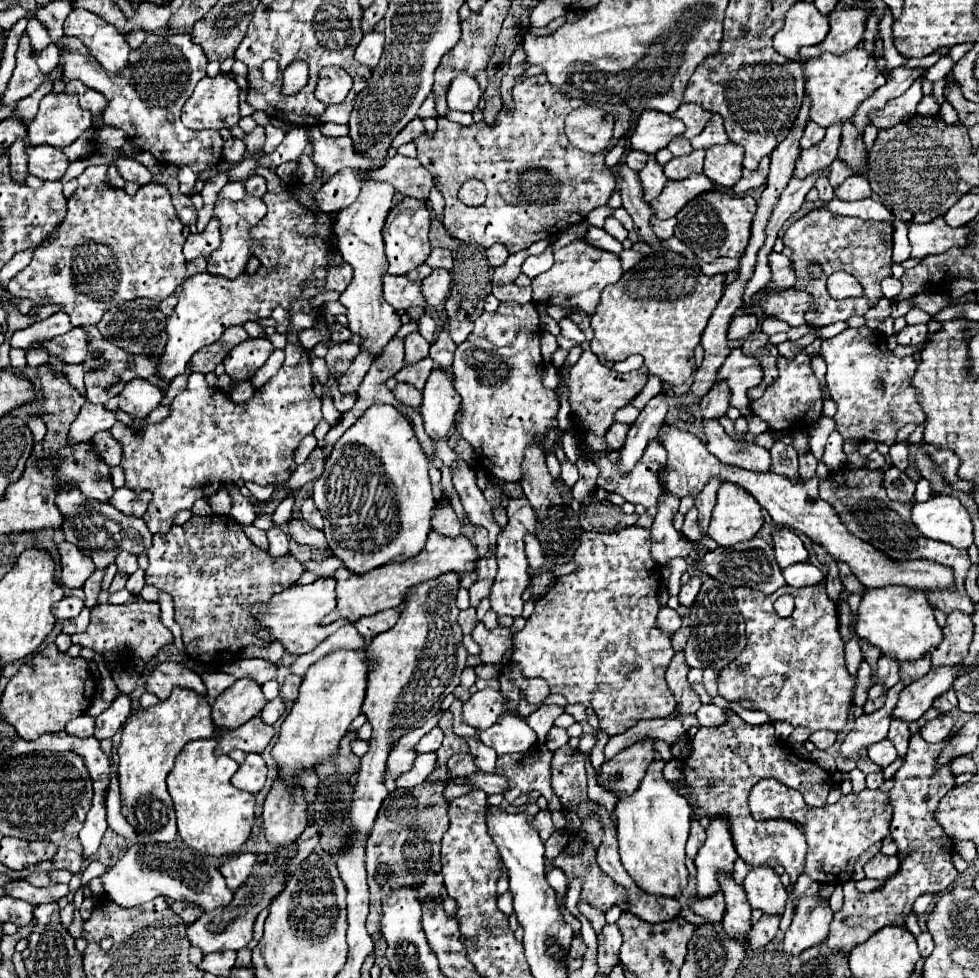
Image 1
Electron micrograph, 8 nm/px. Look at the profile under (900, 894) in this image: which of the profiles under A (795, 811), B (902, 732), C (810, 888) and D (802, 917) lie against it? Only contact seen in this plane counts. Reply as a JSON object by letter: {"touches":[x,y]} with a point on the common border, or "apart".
{"A":{"touches":[891,805]},"B":{"touches":[907,747]},"C":"apart","D":{"touches":[828,926]}}

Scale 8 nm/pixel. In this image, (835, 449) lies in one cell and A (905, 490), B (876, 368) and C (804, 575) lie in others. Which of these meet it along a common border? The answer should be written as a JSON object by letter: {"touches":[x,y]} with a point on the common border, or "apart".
{"A":"apart","B":{"touches":[840,434]},"C":"apart"}

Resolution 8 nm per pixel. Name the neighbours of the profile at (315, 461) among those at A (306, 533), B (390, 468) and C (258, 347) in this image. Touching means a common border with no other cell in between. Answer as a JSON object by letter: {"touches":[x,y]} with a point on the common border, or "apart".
{"A":"apart","B":{"touches":[322,472]},"C":"apart"}

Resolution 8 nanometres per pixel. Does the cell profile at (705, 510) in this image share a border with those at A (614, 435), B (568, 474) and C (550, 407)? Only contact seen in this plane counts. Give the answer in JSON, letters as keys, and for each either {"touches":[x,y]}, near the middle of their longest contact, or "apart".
{"A":"apart","B":"apart","C":"apart"}

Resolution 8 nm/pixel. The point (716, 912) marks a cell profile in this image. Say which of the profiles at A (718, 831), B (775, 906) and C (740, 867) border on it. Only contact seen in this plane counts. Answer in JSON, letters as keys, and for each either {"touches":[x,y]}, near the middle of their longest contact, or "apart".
{"A":{"touches":[707,896]},"B":"apart","C":"apart"}

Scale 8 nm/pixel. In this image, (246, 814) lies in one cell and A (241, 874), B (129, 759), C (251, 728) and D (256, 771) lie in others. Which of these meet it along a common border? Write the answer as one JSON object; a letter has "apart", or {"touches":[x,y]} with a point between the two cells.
{"A":{"touches":[232,855]},"B":{"touches":[169,773]},"C":{"touches":[216,751]},"D":{"touches":[239,788]}}

